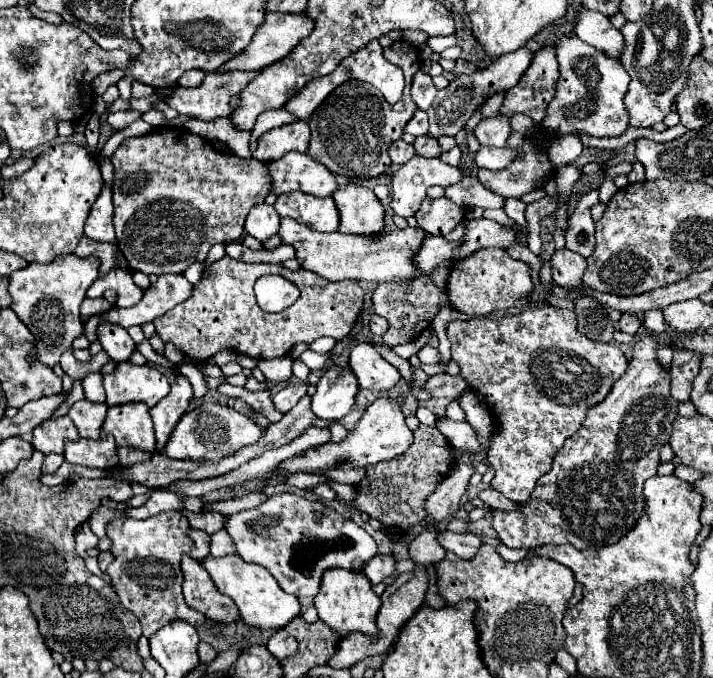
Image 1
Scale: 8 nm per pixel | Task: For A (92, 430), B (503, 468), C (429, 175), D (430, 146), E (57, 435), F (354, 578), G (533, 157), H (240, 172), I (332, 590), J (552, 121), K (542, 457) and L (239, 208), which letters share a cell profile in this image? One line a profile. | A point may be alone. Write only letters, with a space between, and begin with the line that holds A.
A
B K
C
D
E
F I
G
H L
J

